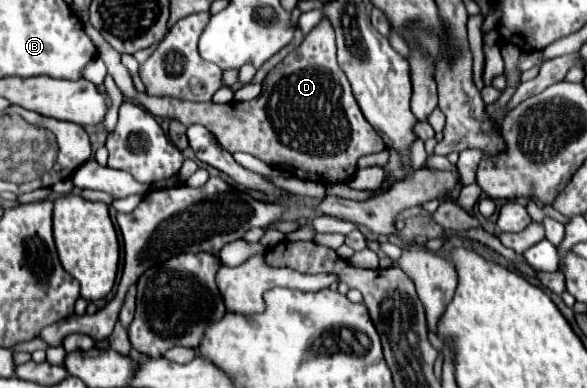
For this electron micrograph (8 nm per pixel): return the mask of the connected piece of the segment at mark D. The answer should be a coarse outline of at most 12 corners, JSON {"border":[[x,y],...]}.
{"border":[[326,16],[228,104],[138,94],[86,30],[108,74],[150,114],[202,124],[230,154],[348,182],[386,148],[336,62]]}

